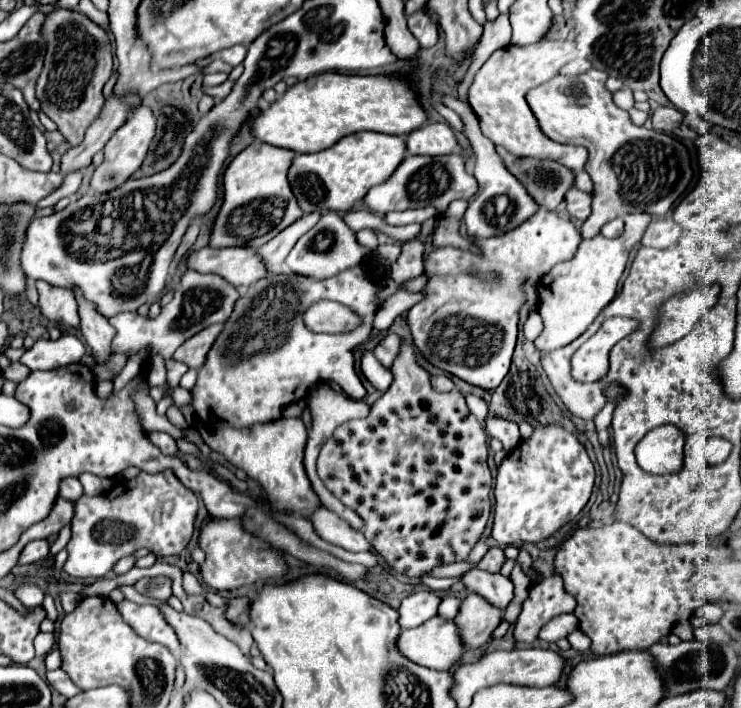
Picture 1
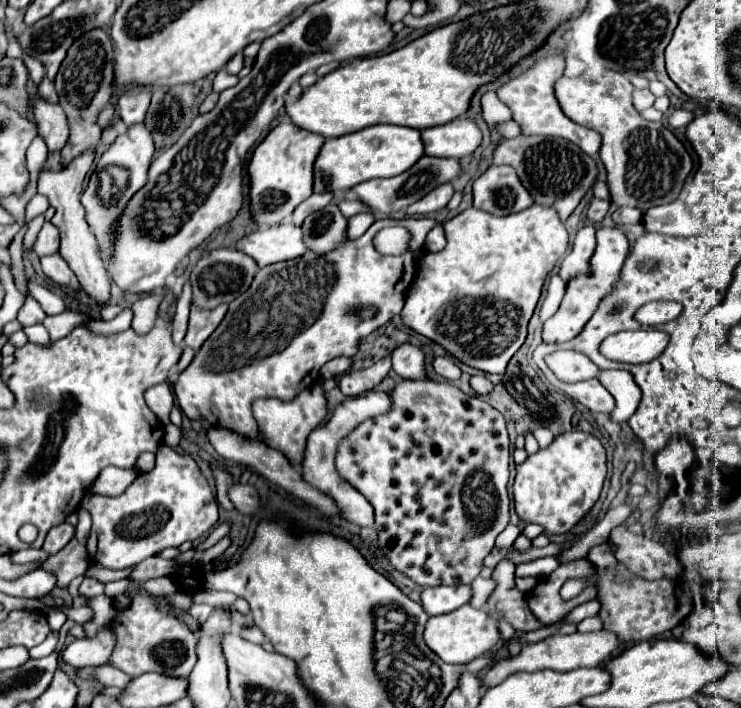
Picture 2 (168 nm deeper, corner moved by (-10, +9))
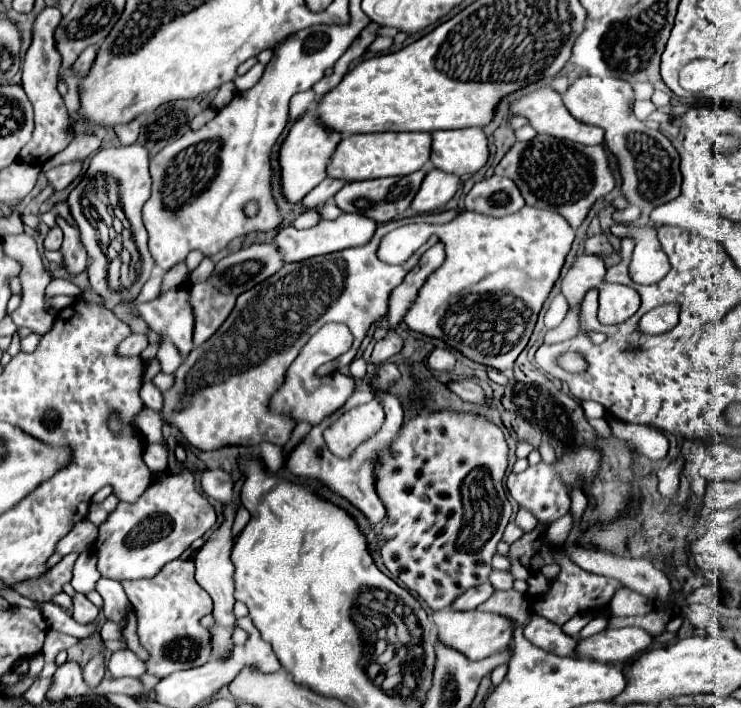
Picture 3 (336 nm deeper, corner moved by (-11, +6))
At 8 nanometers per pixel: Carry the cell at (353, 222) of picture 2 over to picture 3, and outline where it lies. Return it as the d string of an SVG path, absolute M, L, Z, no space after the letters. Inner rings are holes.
M341 213L339 219L323 221L323 223L315 225L307 231L299 231L295 227L281 227L279 233L277 233L277 239L273 243L279 245L279 249L283 251L283 257L287 261L303 261L303 259L311 259L311 257L317 257L317 255L343 251L347 247L365 245L373 239L375 229L377 229L377 223L373 219L367 219L367 217L357 215L357 213Z

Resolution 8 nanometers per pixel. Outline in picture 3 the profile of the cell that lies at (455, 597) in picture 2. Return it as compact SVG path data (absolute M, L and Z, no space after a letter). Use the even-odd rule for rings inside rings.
M483 583L479 587L473 587L469 591L465 591L455 603L453 603L453 609L475 609L477 605L481 605L483 601L487 601L491 595L495 593L493 585L491 583Z

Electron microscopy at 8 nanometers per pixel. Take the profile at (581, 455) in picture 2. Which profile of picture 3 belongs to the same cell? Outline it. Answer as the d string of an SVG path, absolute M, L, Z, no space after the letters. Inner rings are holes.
M583 445L583 447L575 447L573 451L569 451L567 455L559 457L553 465L547 463L539 463L535 467L527 467L523 473L515 475L511 473L507 477L507 489L513 495L513 499L521 505L527 507L539 521L543 523L553 523L555 519L563 517L569 511L569 487L583 487L585 483L589 483L595 475L597 469L601 465L601 457L595 449Z

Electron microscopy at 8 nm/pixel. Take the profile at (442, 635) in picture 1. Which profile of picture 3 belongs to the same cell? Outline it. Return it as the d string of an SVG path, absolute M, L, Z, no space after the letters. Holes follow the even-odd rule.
M437 611L433 613L433 621L435 621L435 631L439 641L447 643L449 647L457 647L467 659L471 661L479 661L483 657L489 657L497 651L501 651L503 647L509 645L511 637L513 637L513 627L515 623L509 617L497 615L497 613L483 613L483 611Z

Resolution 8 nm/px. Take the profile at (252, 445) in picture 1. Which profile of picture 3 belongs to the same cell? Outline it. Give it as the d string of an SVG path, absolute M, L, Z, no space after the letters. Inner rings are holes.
M289 369L285 385L273 395L271 409L283 411L285 415L295 417L297 421L309 421L311 425L321 423L327 415L335 413L345 405L345 401L355 391L355 379L351 375L343 373L331 373L331 375L317 375L317 369Z

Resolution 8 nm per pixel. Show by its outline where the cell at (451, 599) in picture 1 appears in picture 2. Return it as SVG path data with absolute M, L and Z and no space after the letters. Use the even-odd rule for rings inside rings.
M476 578L472 584L472 598L470 598L470 606L474 608L482 608L486 602L488 592L494 588L494 580L484 580L484 578Z

